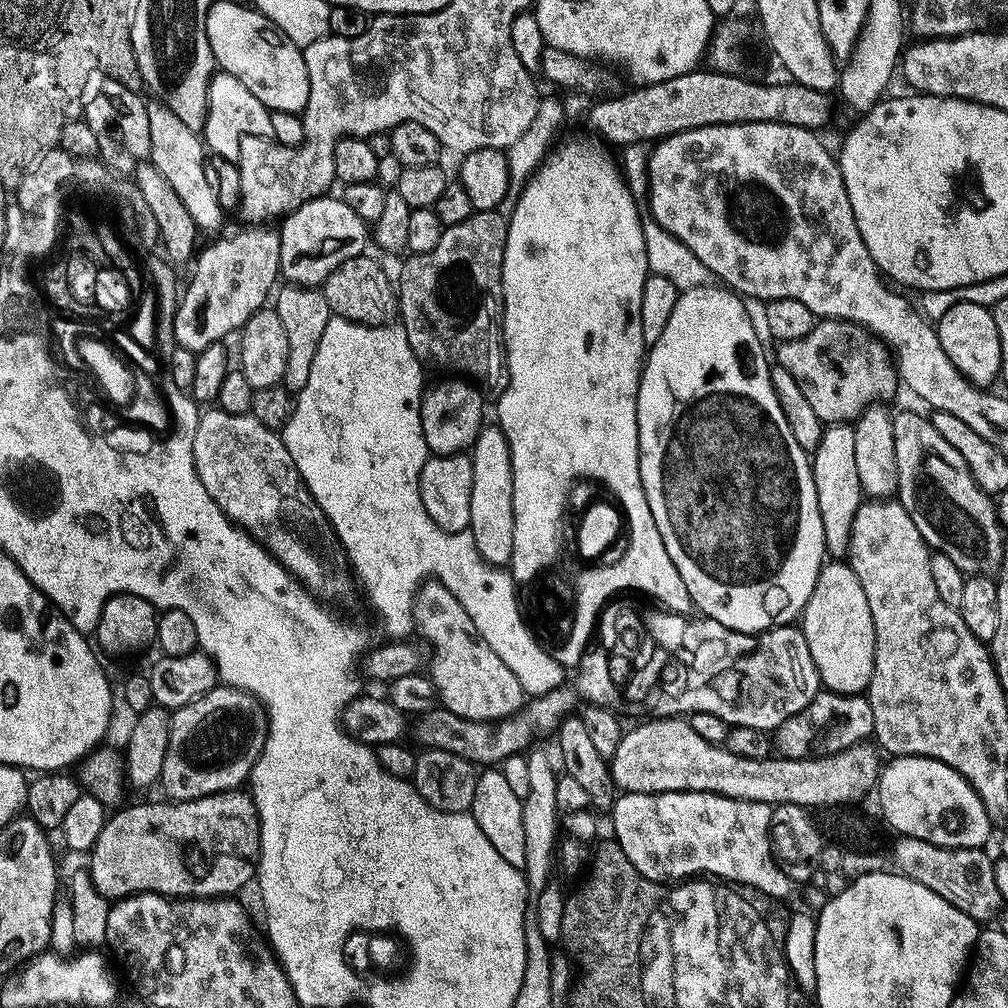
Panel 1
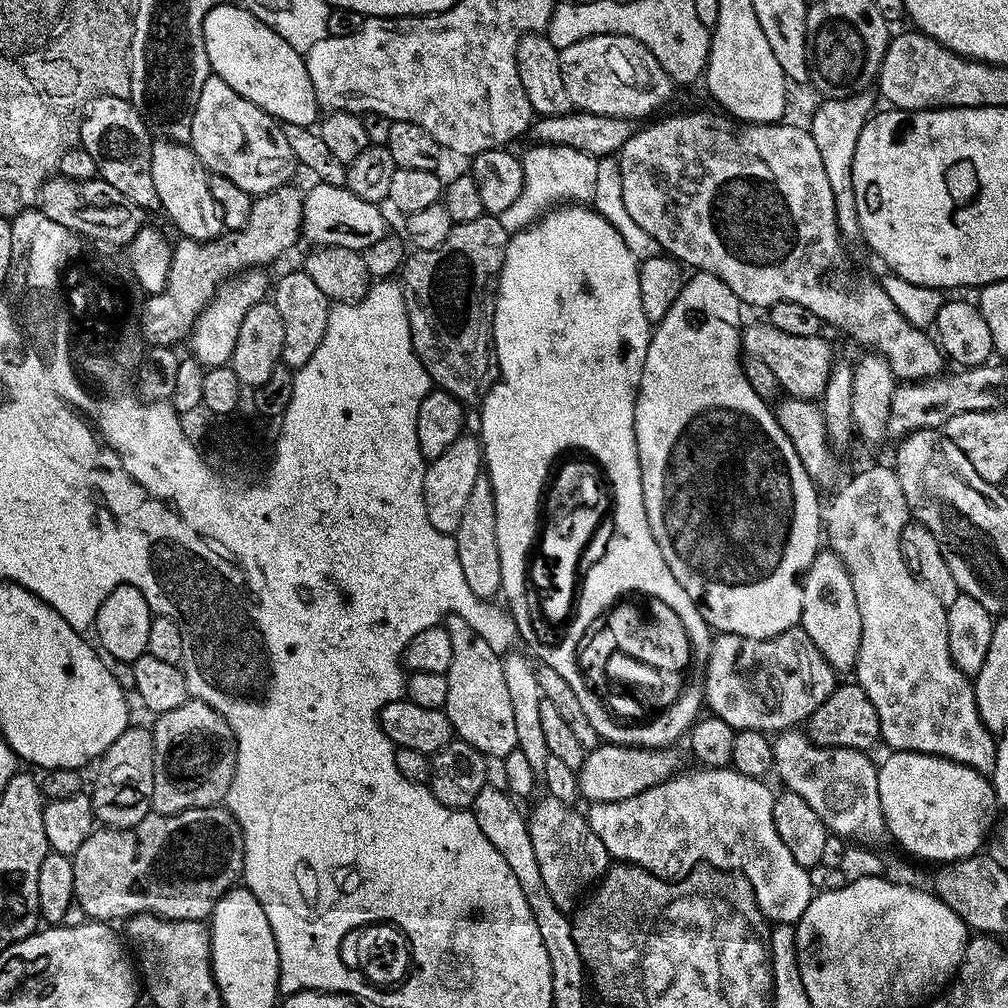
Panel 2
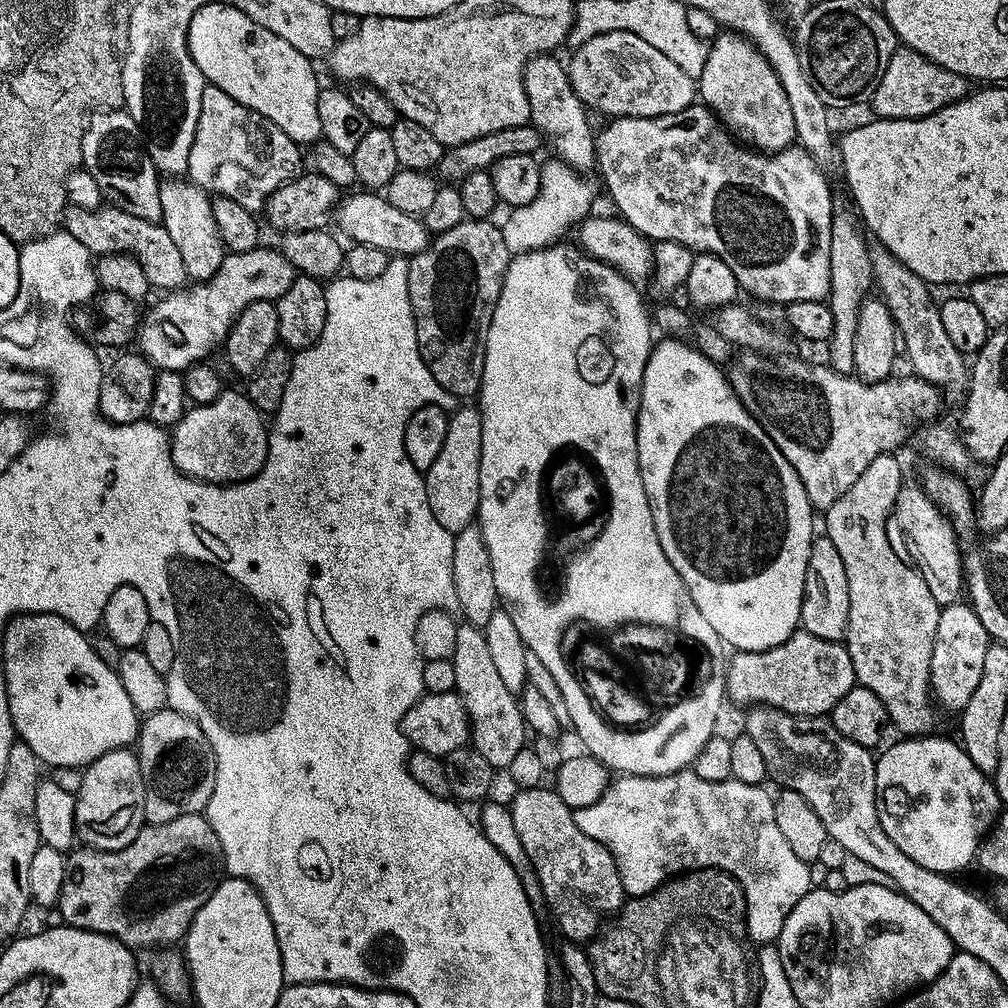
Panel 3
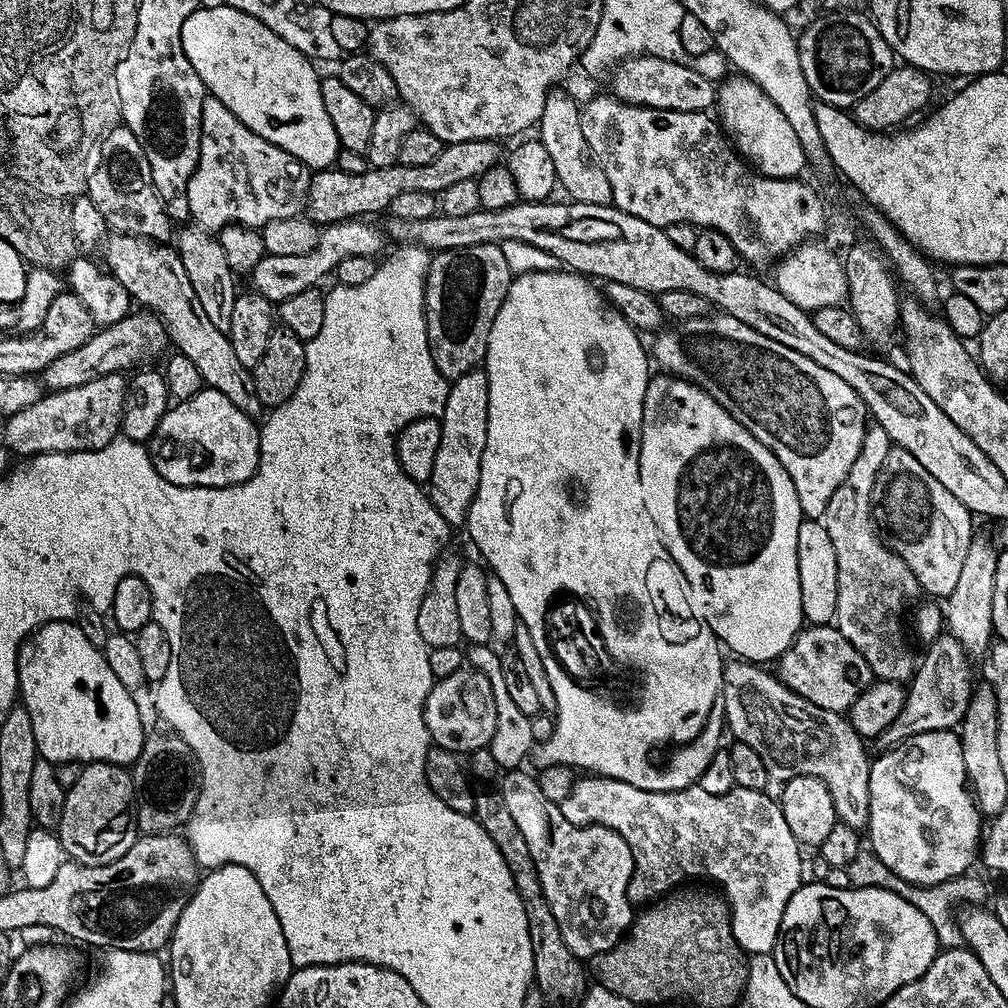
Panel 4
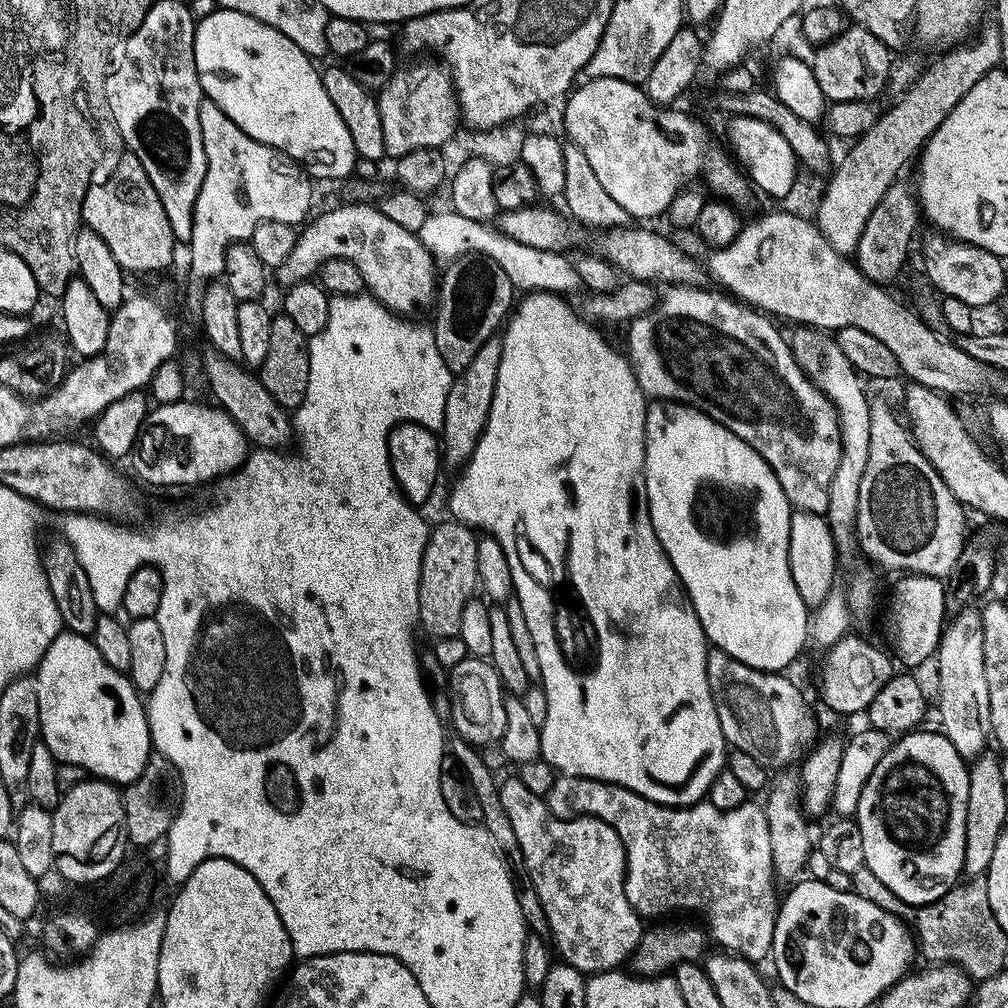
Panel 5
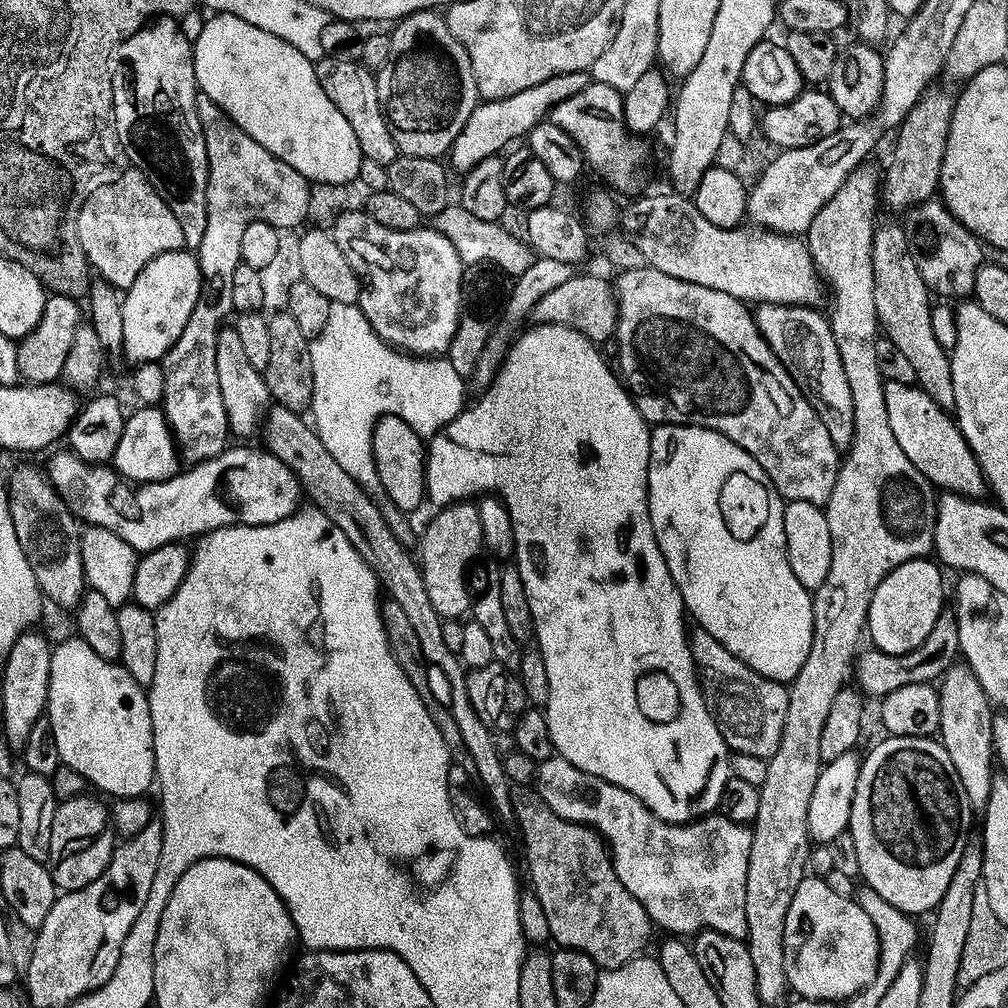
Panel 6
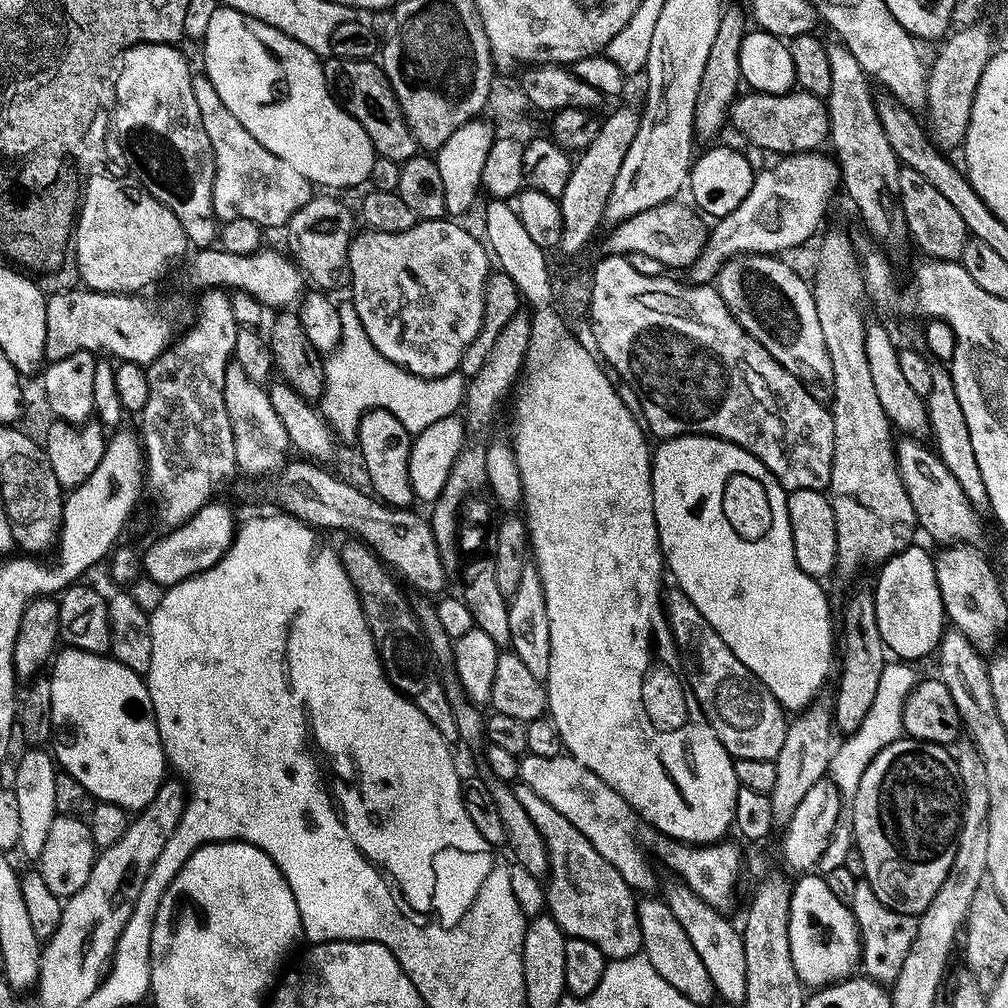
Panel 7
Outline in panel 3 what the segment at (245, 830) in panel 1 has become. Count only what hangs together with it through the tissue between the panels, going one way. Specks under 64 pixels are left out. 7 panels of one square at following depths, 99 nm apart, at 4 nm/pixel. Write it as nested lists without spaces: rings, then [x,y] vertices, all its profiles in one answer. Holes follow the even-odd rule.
[[[186,814],[182,818],[174,818],[174,822],[148,824],[140,829],[134,842],[122,850],[100,852],[87,846],[77,847],[67,857],[66,878],[62,882],[58,905],[58,913],[64,919],[61,921],[74,928],[112,936],[133,950],[175,945],[183,941],[186,929],[200,907],[225,879],[223,855],[225,853],[218,842],[218,834],[214,834],[204,814]]]

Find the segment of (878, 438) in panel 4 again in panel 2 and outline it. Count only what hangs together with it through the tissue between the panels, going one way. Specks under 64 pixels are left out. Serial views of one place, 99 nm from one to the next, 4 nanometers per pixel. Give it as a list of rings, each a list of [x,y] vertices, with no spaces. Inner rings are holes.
[[[895,467],[888,468],[868,468],[865,472],[860,472],[836,497],[832,500],[832,505],[826,508],[826,544],[831,551],[842,558],[846,570],[850,574],[850,582],[854,586],[854,598],[858,598],[858,614],[862,614],[862,638],[858,646],[858,658],[854,669],[855,683],[859,684],[862,690],[874,702],[874,710],[878,714],[880,723],[880,740],[889,744],[889,749],[897,752],[924,752],[928,756],[942,756],[946,760],[952,760],[956,764],[965,764],[967,768],[974,769],[975,772],[991,774],[996,765],[996,742],[997,737],[982,722],[978,714],[976,705],[976,690],[973,681],[969,679],[965,672],[952,661],[950,652],[950,638],[948,637],[947,614],[948,609],[916,575],[915,571],[905,562],[904,555],[900,549],[904,528],[910,523],[910,513],[908,503],[902,494],[902,486],[896,477]]]

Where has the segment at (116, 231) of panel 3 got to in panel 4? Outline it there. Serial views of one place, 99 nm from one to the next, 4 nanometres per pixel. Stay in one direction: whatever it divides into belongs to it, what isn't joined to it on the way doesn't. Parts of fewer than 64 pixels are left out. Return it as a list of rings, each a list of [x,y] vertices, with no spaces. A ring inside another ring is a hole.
[[[111,233],[102,246],[103,252],[107,271],[118,278],[141,309],[156,313],[164,321],[175,351],[198,366],[198,374],[202,374],[205,385],[226,394],[246,415],[259,417],[262,405],[254,390],[252,370],[238,362],[227,332],[220,332],[202,310],[198,295],[186,274],[186,266],[182,266],[182,258],[175,247],[147,240],[144,236]]]

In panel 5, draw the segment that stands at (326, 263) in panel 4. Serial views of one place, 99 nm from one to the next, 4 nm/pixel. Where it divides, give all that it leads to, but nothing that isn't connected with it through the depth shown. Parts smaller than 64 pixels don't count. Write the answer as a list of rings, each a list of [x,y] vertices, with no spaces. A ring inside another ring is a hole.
[[[368,202],[353,203],[344,204],[341,208],[332,208],[329,212],[322,213],[321,216],[313,215],[299,229],[294,250],[290,250],[290,254],[286,254],[286,258],[282,258],[282,262],[274,270],[274,276],[281,284],[281,289],[287,290],[298,282],[313,279],[317,275],[315,272],[327,260],[336,260],[332,262],[347,262],[356,267],[362,274],[365,289],[375,296],[389,312],[412,314],[408,312],[416,312],[419,308],[426,307],[427,304],[429,307],[433,303],[434,293],[438,287],[438,268],[436,272],[438,264],[433,259],[430,250],[422,244],[417,233],[402,230],[402,226],[386,218],[386,214],[382,214],[379,207]]]

